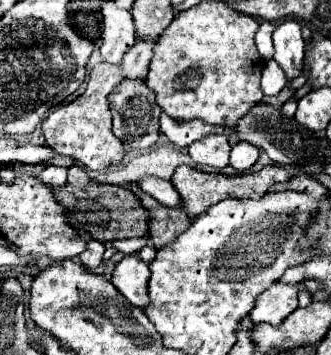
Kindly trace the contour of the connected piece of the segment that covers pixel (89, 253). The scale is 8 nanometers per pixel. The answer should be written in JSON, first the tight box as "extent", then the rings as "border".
{"extent":[79,240,105,268],"border":[[[89,240],[85,252],[79,256],[81,264],[87,268],[97,268],[103,262],[103,252],[105,252],[105,244],[101,244],[99,240]]]}

